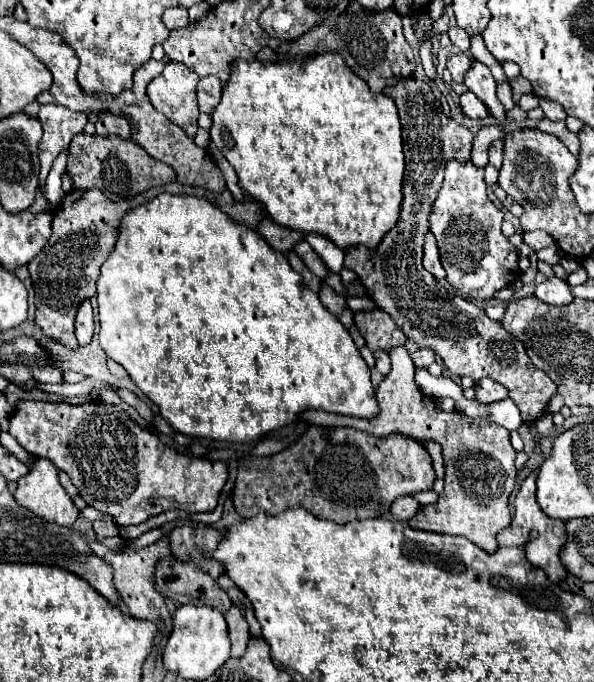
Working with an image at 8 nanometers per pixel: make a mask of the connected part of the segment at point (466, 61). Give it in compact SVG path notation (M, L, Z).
M463 55L463 57L451 57L447 61L447 69L451 71L451 77L455 83L463 83L463 77L467 73L467 69L471 69L471 57Z

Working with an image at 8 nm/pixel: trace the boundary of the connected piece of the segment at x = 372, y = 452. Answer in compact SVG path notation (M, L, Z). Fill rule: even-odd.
M311 425L293 445L283 449L281 453L273 453L269 457L243 457L239 461L237 469L237 481L233 487L233 505L241 517L253 517L261 511L279 515L289 507L305 507L319 519L335 521L339 525L345 525L349 521L357 519L369 519L369 517L383 517L389 513L391 503L397 497L403 495L415 495L419 491L429 491L435 483L437 475L433 471L431 457L427 449L409 437L403 435L391 435L377 439L369 433L357 431L357 429L329 429L327 435L323 435L323 429Z

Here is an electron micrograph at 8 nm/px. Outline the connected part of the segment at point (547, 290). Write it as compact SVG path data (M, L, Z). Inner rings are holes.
M559 277L547 279L535 287L535 297L547 305L567 305L573 301L569 285Z

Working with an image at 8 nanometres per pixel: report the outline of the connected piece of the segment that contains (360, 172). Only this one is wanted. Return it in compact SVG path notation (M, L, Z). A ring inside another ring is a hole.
M323 53L309 59L281 59L277 65L271 61L235 61L231 81L223 87L221 103L213 109L213 127L211 139L221 149L225 159L235 167L239 177L239 187L249 193L253 199L265 205L267 213L281 227L289 227L301 233L319 233L333 241L341 251L347 251L353 245L375 247L379 241L397 225L399 221L399 205L403 203L403 173L405 173L405 157L403 157L403 139L401 139L401 123L395 109L395 103L387 95L371 95L369 87L363 79L359 79L339 57L339 53Z

